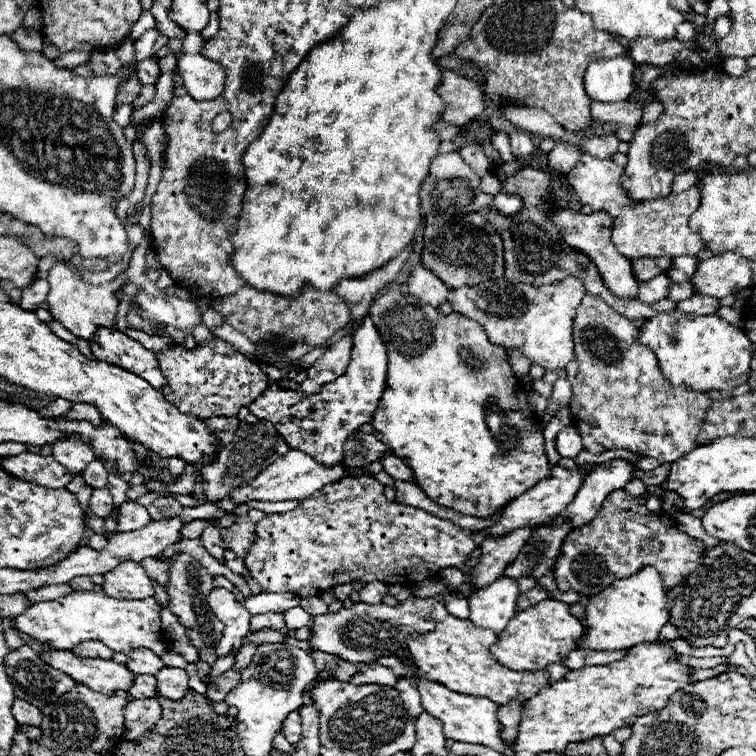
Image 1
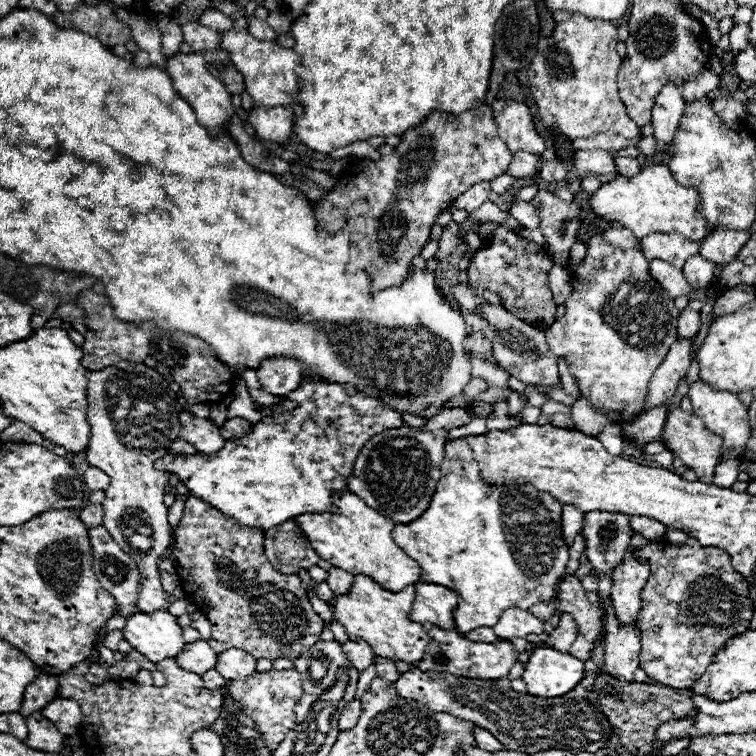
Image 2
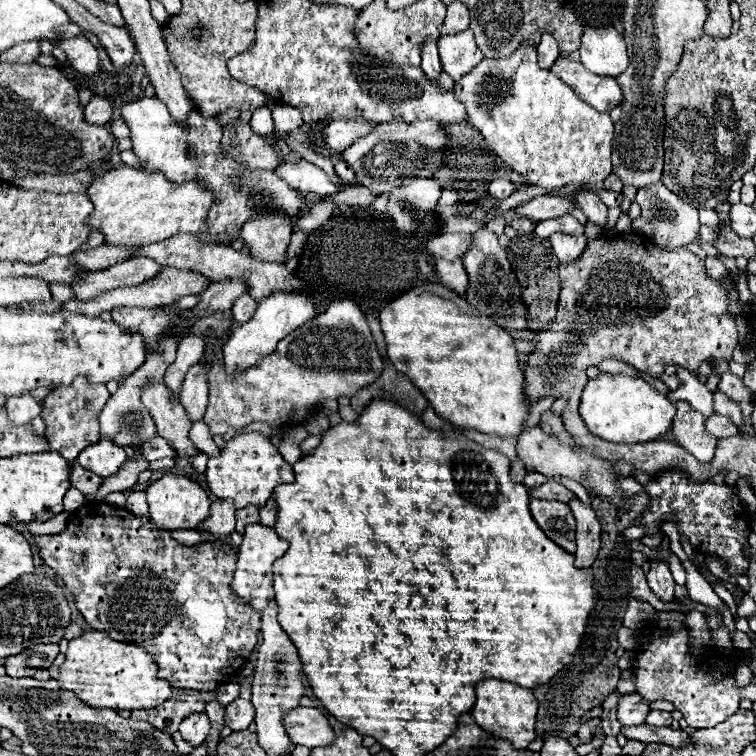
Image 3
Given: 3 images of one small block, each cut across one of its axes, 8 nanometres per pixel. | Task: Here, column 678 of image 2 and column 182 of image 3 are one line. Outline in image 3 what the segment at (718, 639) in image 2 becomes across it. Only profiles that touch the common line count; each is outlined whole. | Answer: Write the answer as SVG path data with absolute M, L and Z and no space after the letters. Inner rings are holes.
M104 502L84 504L82 508L78 508L76 512L70 514L70 520L68 520L68 526L64 532L54 534L54 536L34 536L34 542L38 544L40 556L44 558L44 562L64 580L66 588L74 594L76 608L82 612L86 622L92 628L106 632L112 640L118 640L124 644L136 644L136 646L148 650L156 660L158 676L168 680L172 686L184 688L184 690L200 690L200 692L216 690L222 682L232 678L232 674L236 676L242 670L242 666L246 664L246 660L252 656L252 652L256 648L256 640L258 640L258 630L260 630L260 612L256 612L248 602L240 600L230 588L234 568L236 568L236 550L230 546L230 542L222 540L222 542L206 542L200 546L184 546L178 540L174 540L168 530L158 530L156 526L152 526L146 516L136 516L136 514L128 512L126 508L110 506Z

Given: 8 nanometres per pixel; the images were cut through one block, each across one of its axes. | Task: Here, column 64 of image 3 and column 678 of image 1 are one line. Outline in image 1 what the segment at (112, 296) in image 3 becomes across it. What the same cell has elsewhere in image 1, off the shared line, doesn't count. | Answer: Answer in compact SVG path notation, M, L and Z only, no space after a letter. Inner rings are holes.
M692 296L688 300L682 300L676 304L676 310L686 314L714 314L718 310L718 300L708 296Z

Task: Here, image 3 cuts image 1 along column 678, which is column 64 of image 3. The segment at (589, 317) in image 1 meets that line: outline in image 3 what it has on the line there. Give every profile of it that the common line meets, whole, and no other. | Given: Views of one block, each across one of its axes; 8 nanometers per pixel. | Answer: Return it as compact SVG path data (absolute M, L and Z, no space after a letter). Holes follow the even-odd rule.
M76 376L70 386L52 390L42 402L44 406L42 416L46 422L46 440L50 444L50 450L74 462L86 446L98 442L98 436L100 436L98 414L102 412L108 398L110 398L110 392L106 390L104 384L90 384L84 376Z

